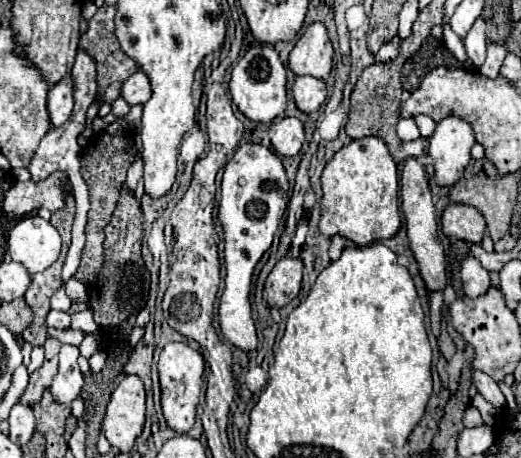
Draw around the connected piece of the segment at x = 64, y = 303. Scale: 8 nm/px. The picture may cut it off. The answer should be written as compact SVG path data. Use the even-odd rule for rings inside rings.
M60 288L60 290L52 296L52 304L50 304L50 306L52 306L54 310L64 310L64 312L66 312L66 310L70 308L70 304L72 304L70 298L68 298L66 292Z

